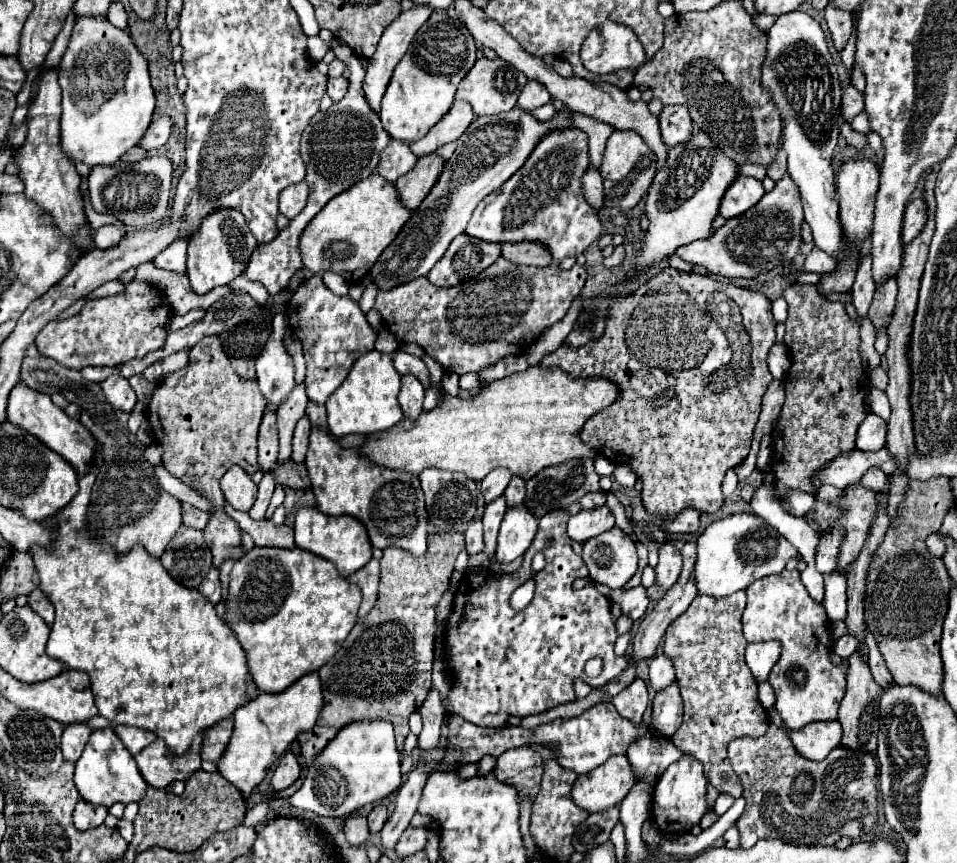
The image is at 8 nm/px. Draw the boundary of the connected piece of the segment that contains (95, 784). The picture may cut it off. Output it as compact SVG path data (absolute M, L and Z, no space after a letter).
M104 728L104 730L96 730L82 756L76 762L76 772L74 772L74 784L82 796L82 800L94 804L94 806L106 806L110 808L116 802L122 802L124 806L130 802L138 802L148 784L144 782L134 756L126 750L126 746L122 746L122 740L114 734L112 728Z

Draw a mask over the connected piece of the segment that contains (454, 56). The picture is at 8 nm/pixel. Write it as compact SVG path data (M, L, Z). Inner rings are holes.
M434 12L416 32L406 56L396 66L382 98L380 120L394 140L416 142L452 108L462 78L476 62L476 44L462 20L450 12Z

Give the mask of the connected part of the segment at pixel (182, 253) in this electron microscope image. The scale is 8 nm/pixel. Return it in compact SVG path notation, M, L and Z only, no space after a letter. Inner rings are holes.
M176 240L170 248L160 252L152 264L156 268L174 270L178 274L186 274L186 240Z

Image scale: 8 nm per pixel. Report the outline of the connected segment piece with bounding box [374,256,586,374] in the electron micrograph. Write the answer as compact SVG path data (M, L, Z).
M500 256L498 262L494 262L494 266L488 266L478 280L470 280L452 288L436 288L428 278L422 276L392 290L378 292L374 310L382 314L384 322L398 342L414 342L422 346L428 356L438 360L446 372L466 374L478 372L506 356L524 354L544 330L564 318L572 300L580 296L584 282L586 268L580 264L574 264L574 268L570 270L562 270L558 266L532 268L506 262Z

